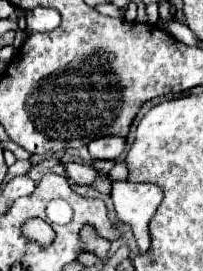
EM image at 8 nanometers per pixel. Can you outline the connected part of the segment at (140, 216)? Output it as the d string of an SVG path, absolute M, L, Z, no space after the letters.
M113 182L111 192L117 220L131 226L139 250L145 252L151 238L147 232L149 220L157 210L157 204L163 200L163 190L157 184L133 184L133 182Z

